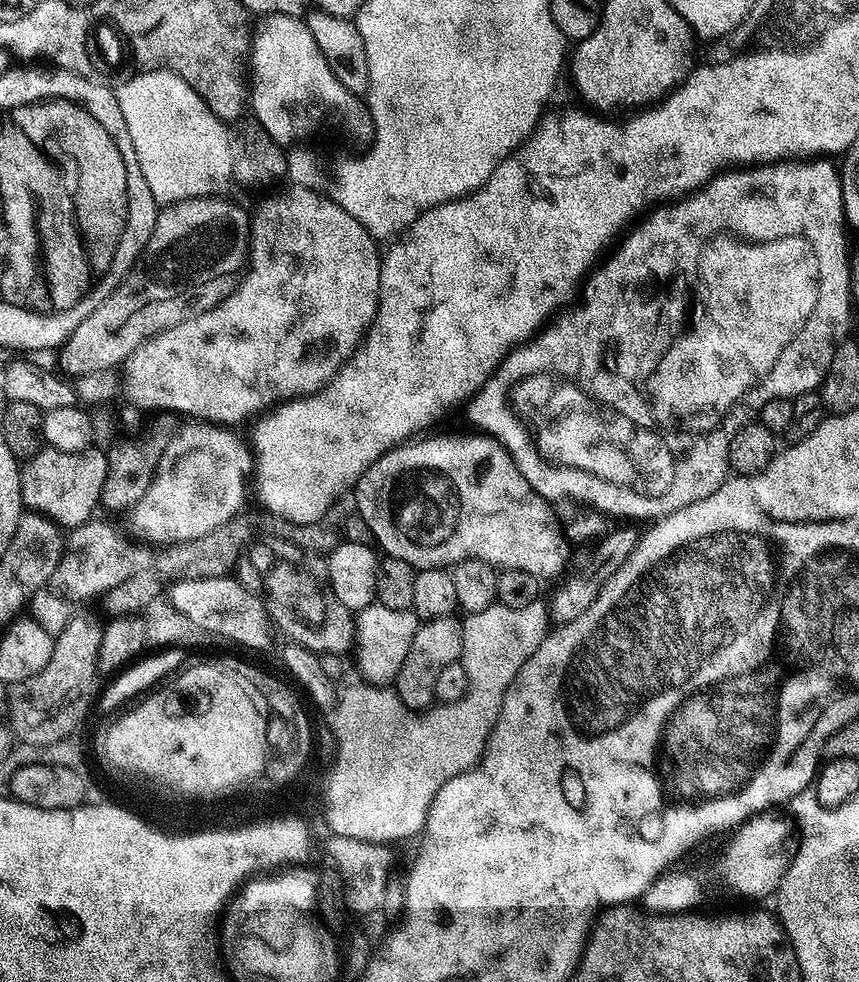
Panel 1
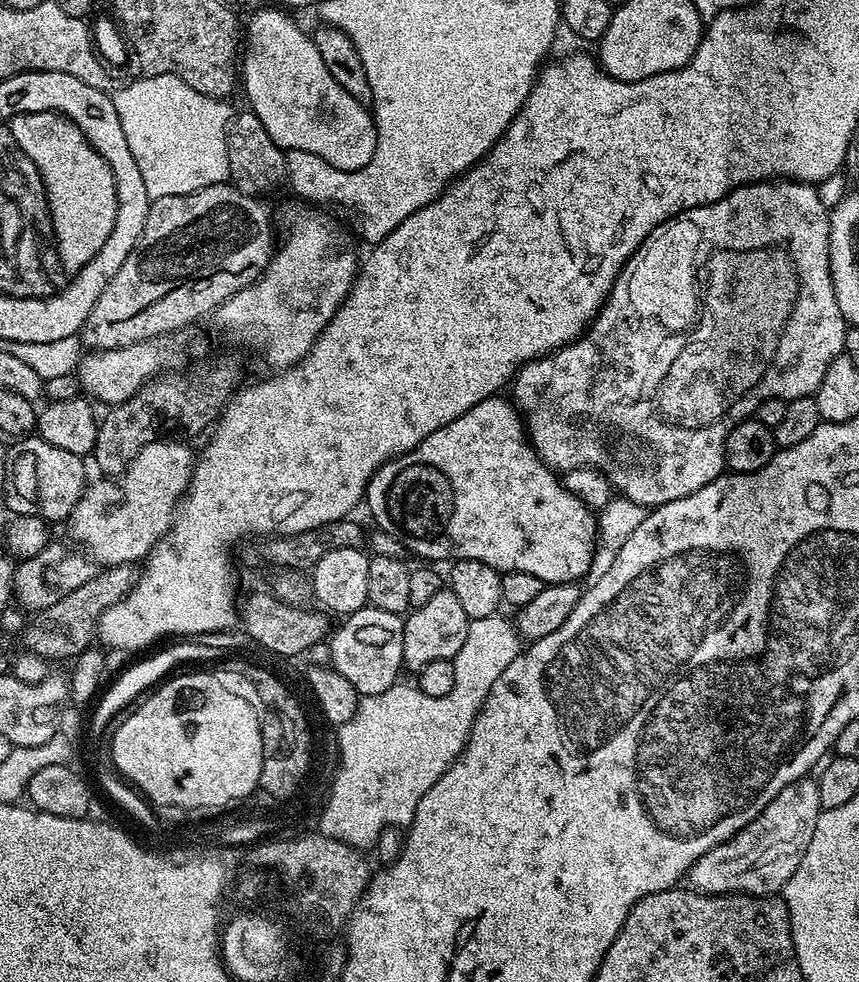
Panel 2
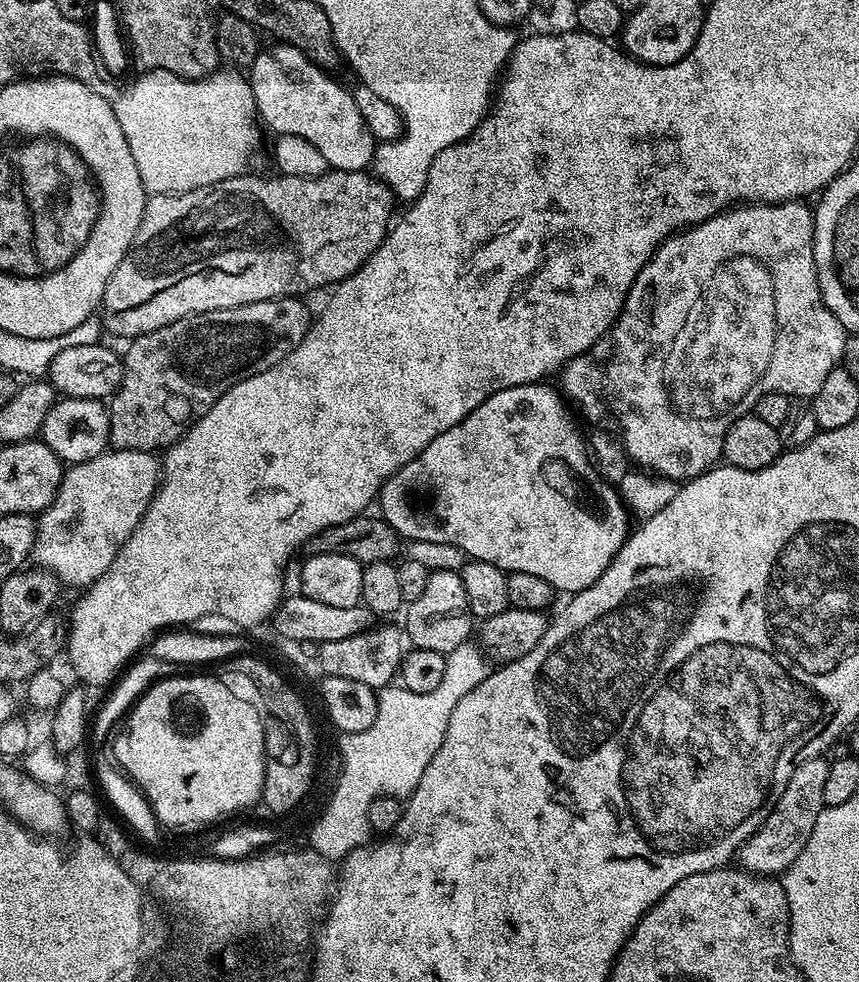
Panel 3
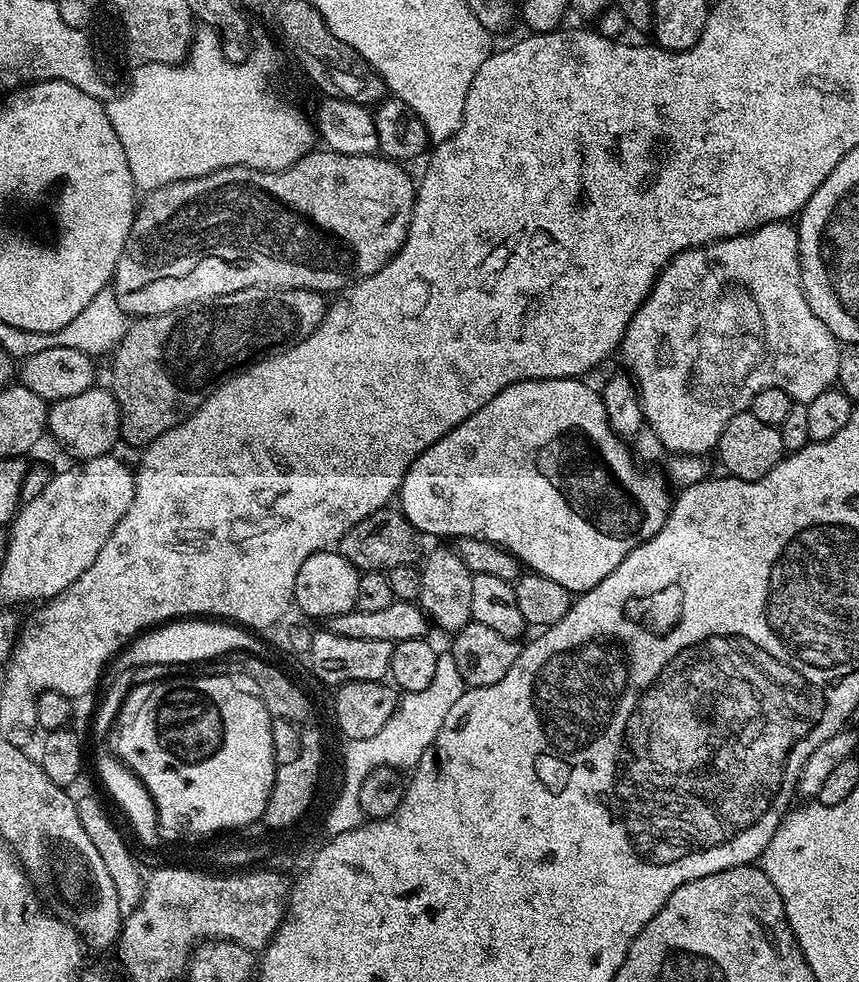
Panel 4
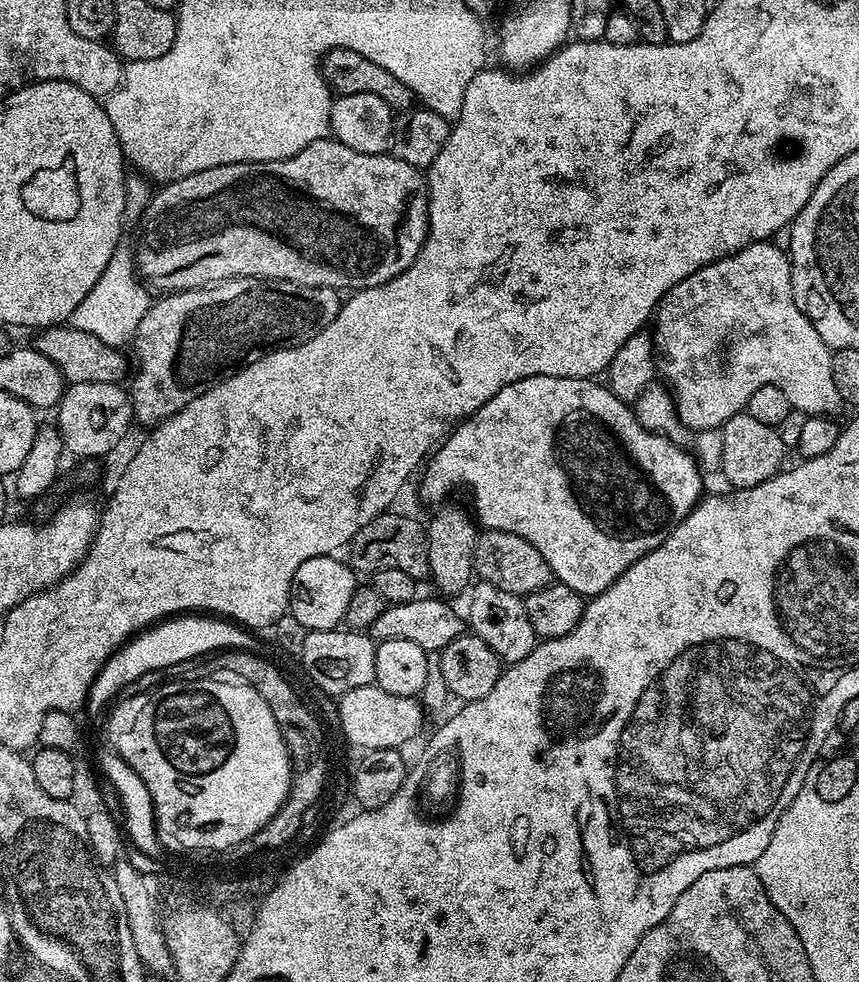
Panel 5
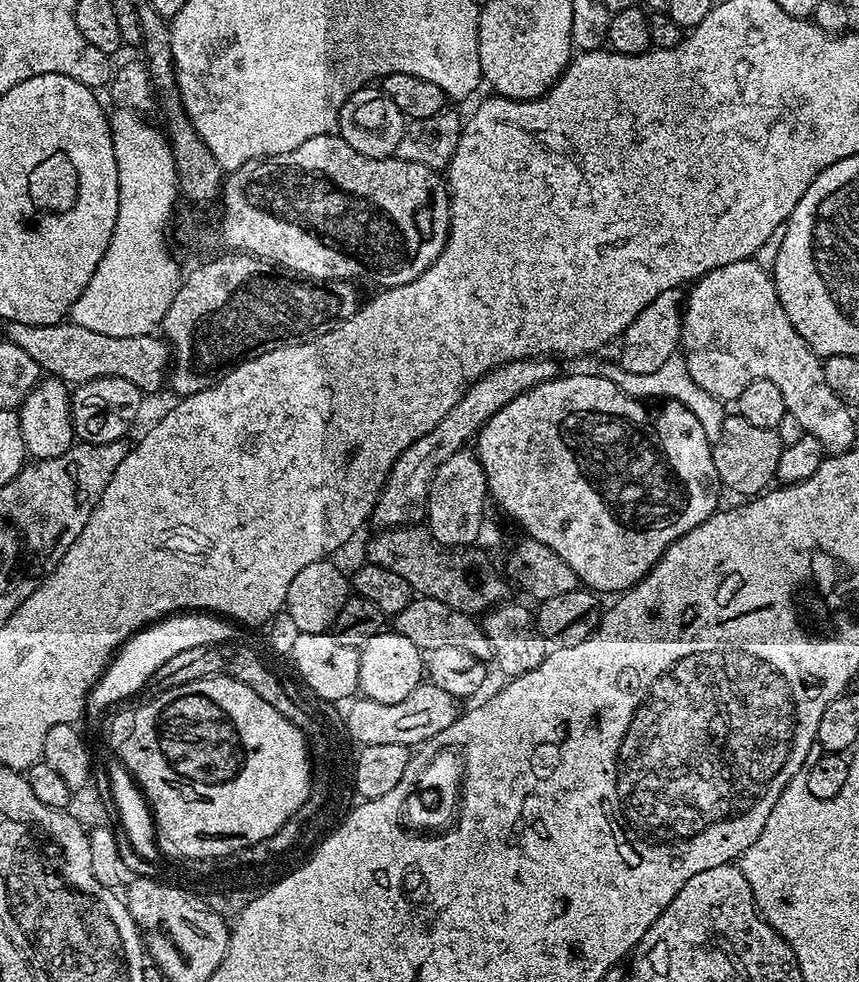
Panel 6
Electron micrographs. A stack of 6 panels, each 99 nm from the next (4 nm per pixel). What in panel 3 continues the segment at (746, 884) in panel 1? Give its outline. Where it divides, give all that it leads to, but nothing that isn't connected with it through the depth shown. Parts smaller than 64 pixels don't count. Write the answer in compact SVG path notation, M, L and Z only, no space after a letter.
M818 755L807 759L806 762L796 764L786 789L779 796L778 802L764 820L764 824L749 836L737 851L739 865L745 871L756 875L782 874L801 852L814 822L817 821L818 814L826 806L825 782L829 774L830 762L825 758L823 755Z

